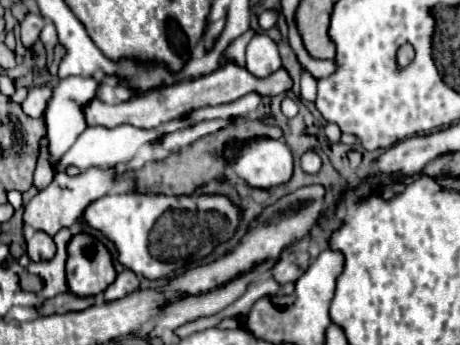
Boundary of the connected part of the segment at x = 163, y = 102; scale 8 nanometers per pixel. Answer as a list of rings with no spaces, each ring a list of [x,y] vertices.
[[[229,62],[229,66],[221,66],[221,70],[213,70],[213,74],[203,74],[199,78],[191,78],[187,82],[177,82],[173,86],[167,88],[155,88],[149,90],[149,94],[139,94],[127,102],[121,104],[105,104],[97,98],[93,98],[91,102],[85,104],[85,122],[88,126],[109,126],[109,128],[117,128],[121,124],[131,124],[137,128],[155,128],[163,122],[175,120],[179,116],[183,116],[185,112],[203,108],[203,106],[219,106],[219,104],[227,104],[227,102],[235,102],[241,96],[249,94],[249,92],[257,92],[261,96],[279,96],[285,90],[291,88],[291,78],[289,74],[281,68],[275,74],[271,74],[269,78],[255,78],[247,68]]]

